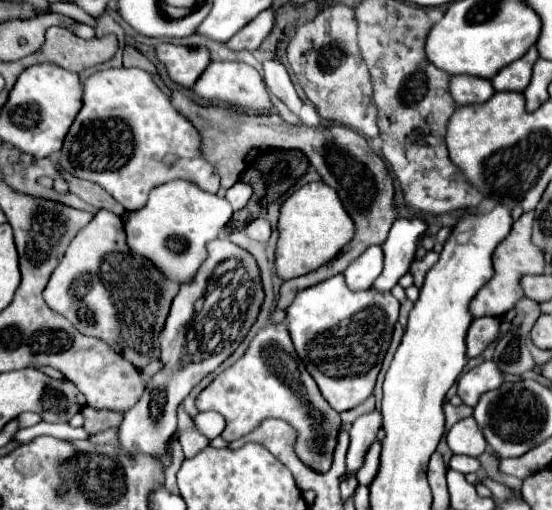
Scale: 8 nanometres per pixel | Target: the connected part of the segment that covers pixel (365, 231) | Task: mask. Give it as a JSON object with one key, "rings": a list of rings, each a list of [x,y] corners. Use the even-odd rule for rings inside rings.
{"rings":[[[173,93],[171,97],[173,107],[187,117],[195,129],[201,135],[201,155],[205,161],[209,161],[213,167],[217,167],[221,177],[221,187],[229,189],[241,179],[241,173],[255,161],[255,157],[267,149],[301,149],[307,157],[311,167],[319,173],[321,181],[333,187],[339,193],[339,199],[349,213],[349,217],[355,223],[355,237],[337,253],[335,259],[331,259],[327,265],[319,267],[317,271],[311,271],[307,275],[289,279],[279,289],[277,309],[289,307],[289,303],[295,299],[297,291],[313,287],[341,271],[359,257],[367,247],[381,245],[387,239],[389,227],[395,221],[395,209],[393,209],[393,179],[379,155],[371,151],[367,141],[357,135],[355,131],[347,127],[305,127],[305,125],[289,125],[279,115],[245,115],[231,109],[217,109],[217,107],[201,107],[181,93]],[[375,157],[375,165],[373,165]]]}

